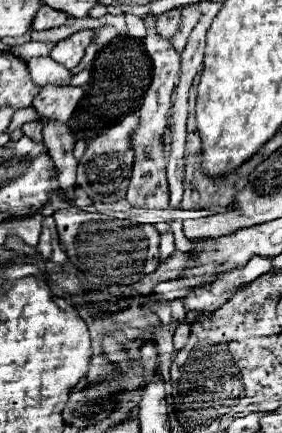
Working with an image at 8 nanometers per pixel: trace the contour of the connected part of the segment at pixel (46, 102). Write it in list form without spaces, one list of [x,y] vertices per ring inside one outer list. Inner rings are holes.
[[[45,85],[41,93],[33,99],[31,107],[37,111],[41,123],[45,121],[65,123],[73,115],[77,103],[81,101],[83,91],[85,91],[83,87],[71,87],[71,85],[67,87]]]

